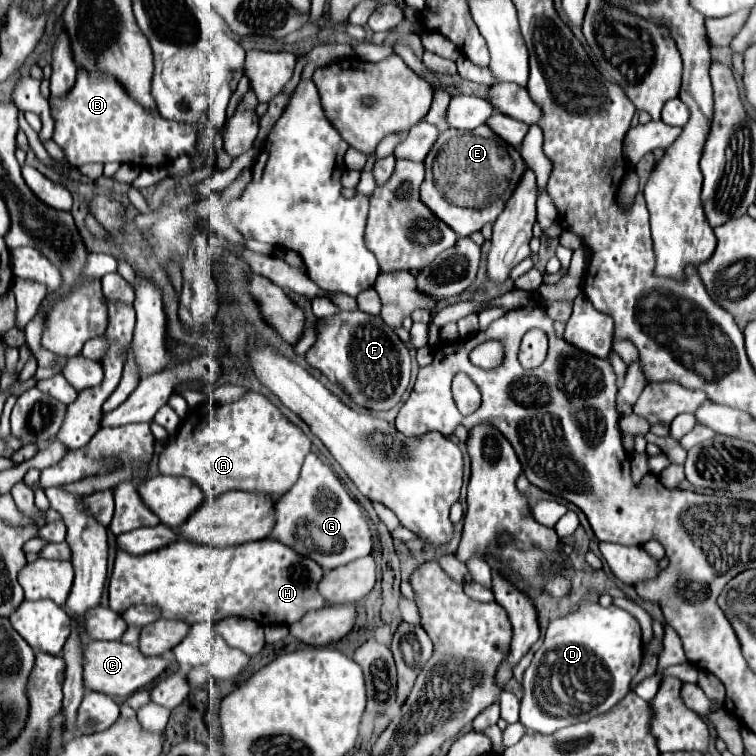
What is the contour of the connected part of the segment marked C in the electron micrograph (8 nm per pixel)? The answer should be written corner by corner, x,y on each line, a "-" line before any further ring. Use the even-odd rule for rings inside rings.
93,641
85,645
85,665
83,665
83,683
85,689
107,693
113,699
127,699
135,691
147,687
167,669
167,659
147,657
137,647
125,645
121,641

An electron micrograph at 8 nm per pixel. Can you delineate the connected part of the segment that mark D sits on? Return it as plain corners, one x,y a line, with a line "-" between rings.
587,599
577,611
549,623
545,641
535,653
531,665
523,673
521,723
537,733
555,733
567,725
589,721
613,709
631,689
631,679
637,675
643,657
639,623
623,609
609,605
601,607
595,599

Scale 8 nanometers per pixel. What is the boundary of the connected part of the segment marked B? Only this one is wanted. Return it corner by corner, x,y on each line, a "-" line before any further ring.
79,69
69,93
49,97
51,117
55,121
53,141
63,149
73,167
85,163
133,163
165,165
181,155
191,155
199,147
201,125
163,119
139,105
119,81
99,71

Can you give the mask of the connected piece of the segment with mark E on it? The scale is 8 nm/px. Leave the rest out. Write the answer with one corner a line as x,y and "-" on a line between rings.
487,127
475,131
449,129
441,133
423,163
425,181
421,183
419,197
459,237
479,231
485,223
493,223
525,171
521,153
497,139

